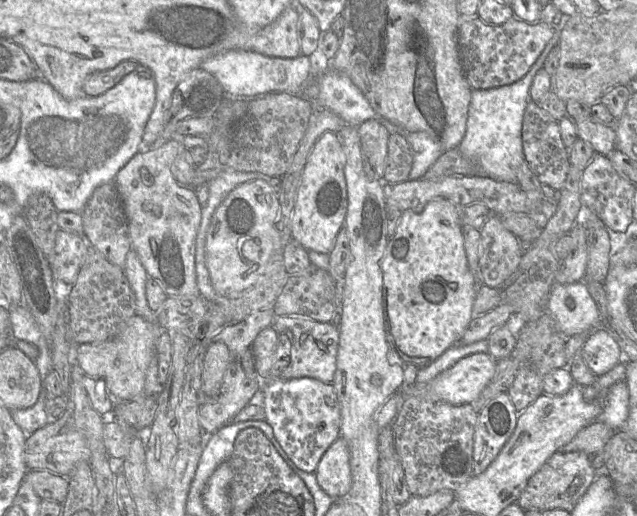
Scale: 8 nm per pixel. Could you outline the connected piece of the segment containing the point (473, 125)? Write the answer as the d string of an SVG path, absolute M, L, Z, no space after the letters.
M562 26L555 27L553 37L527 74L520 80L501 87L472 90L466 132L457 148L483 173L475 176L517 183L518 169L522 163L526 162L522 147L522 122L529 101L530 87L534 76L542 68L551 49L558 44L561 29Z

